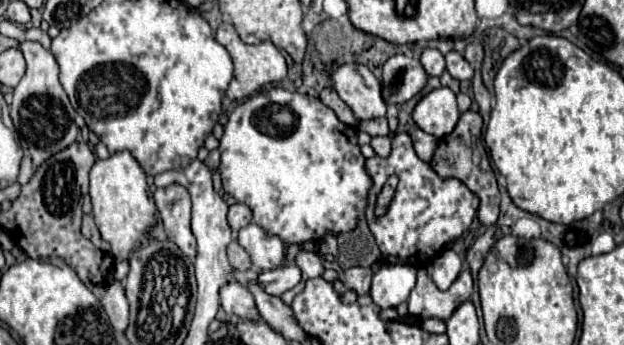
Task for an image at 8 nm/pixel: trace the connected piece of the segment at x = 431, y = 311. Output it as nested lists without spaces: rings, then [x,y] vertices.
[[[419,269],[417,285],[409,297],[409,315],[421,321],[425,319],[447,321],[455,313],[455,309],[471,297],[471,291],[473,279],[467,269],[461,271],[457,281],[447,291],[439,291],[435,283],[429,279],[427,271]]]

